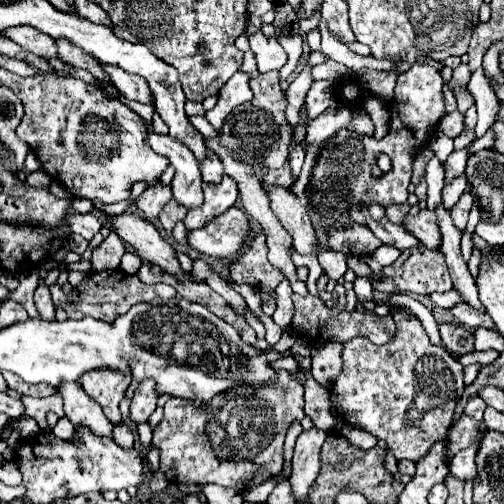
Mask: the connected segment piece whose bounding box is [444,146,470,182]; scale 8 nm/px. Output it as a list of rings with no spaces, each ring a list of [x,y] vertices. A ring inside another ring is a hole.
[[[467,146],[467,148],[464,148],[463,150],[453,151],[452,154],[444,162],[444,182],[451,182],[453,178],[456,178],[457,176],[460,176],[464,173],[469,148],[470,146]]]

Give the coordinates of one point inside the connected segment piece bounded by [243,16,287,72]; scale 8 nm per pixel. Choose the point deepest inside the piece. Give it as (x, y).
(270, 56)

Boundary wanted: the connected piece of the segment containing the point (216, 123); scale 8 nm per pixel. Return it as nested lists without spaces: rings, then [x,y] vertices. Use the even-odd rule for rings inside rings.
[[[235,72],[227,84],[223,84],[223,88],[219,90],[219,100],[215,104],[213,110],[209,110],[205,114],[205,118],[209,120],[209,124],[221,132],[221,126],[225,122],[225,118],[231,114],[231,110],[237,106],[237,104],[245,104],[247,100],[251,100],[253,92],[249,88],[249,78],[251,74],[245,74],[245,72]]]

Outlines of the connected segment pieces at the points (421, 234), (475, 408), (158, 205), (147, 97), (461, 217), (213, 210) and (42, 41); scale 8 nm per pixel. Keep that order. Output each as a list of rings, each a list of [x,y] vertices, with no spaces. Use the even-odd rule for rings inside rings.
[[[421,208],[417,216],[407,214],[403,220],[403,228],[413,234],[419,242],[423,242],[427,248],[439,248],[441,244],[441,232],[435,220],[435,212],[429,208]]]
[[[473,396],[473,400],[469,400],[467,406],[465,406],[465,414],[481,422],[481,420],[483,420],[483,410],[485,410],[485,408],[487,408],[487,404],[485,404],[479,396]]]
[[[157,184],[155,188],[147,188],[139,198],[137,198],[137,208],[143,212],[143,216],[147,220],[153,220],[159,216],[159,212],[163,210],[163,206],[169,202],[171,198],[171,186],[161,186]]]
[[[99,62],[101,68],[109,74],[111,82],[121,90],[121,94],[129,100],[137,100],[143,104],[151,104],[151,90],[147,86],[147,80],[143,80],[143,76],[135,76],[135,74],[127,74],[121,68],[115,68],[111,64],[103,64]]]
[[[465,192],[459,202],[449,210],[453,222],[459,226],[459,230],[465,230],[465,224],[467,224],[467,216],[469,216],[469,210],[471,210],[471,204],[473,204],[473,196],[469,192]]]
[[[223,176],[219,184],[203,184],[203,196],[203,204],[191,208],[183,220],[187,230],[203,228],[203,224],[229,210],[237,200],[237,184],[229,176]]]
[[[31,26],[7,28],[1,34],[7,36],[9,40],[13,40],[15,44],[19,44],[21,48],[37,54],[37,56],[49,56],[49,58],[57,56],[57,44],[55,44],[55,40],[51,40],[51,36],[47,36],[43,32],[37,32]]]

